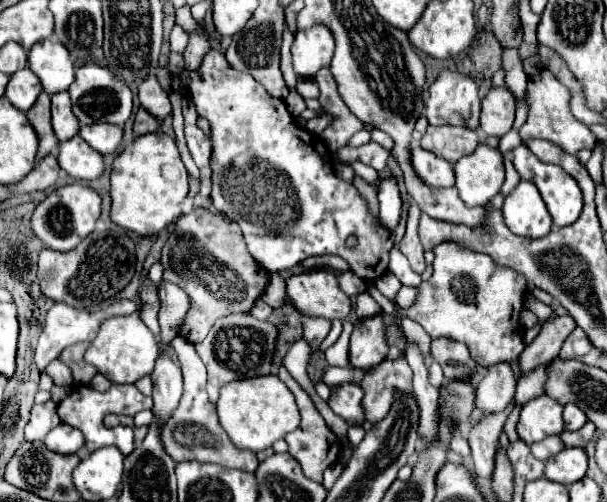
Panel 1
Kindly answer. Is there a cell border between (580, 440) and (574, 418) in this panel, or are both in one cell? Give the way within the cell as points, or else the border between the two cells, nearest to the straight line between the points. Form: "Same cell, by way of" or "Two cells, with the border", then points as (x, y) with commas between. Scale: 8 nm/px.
Two cells, with the border (564, 429), (566, 431), (577, 431), (579, 430), (579, 428), (582, 428), (588, 421)

